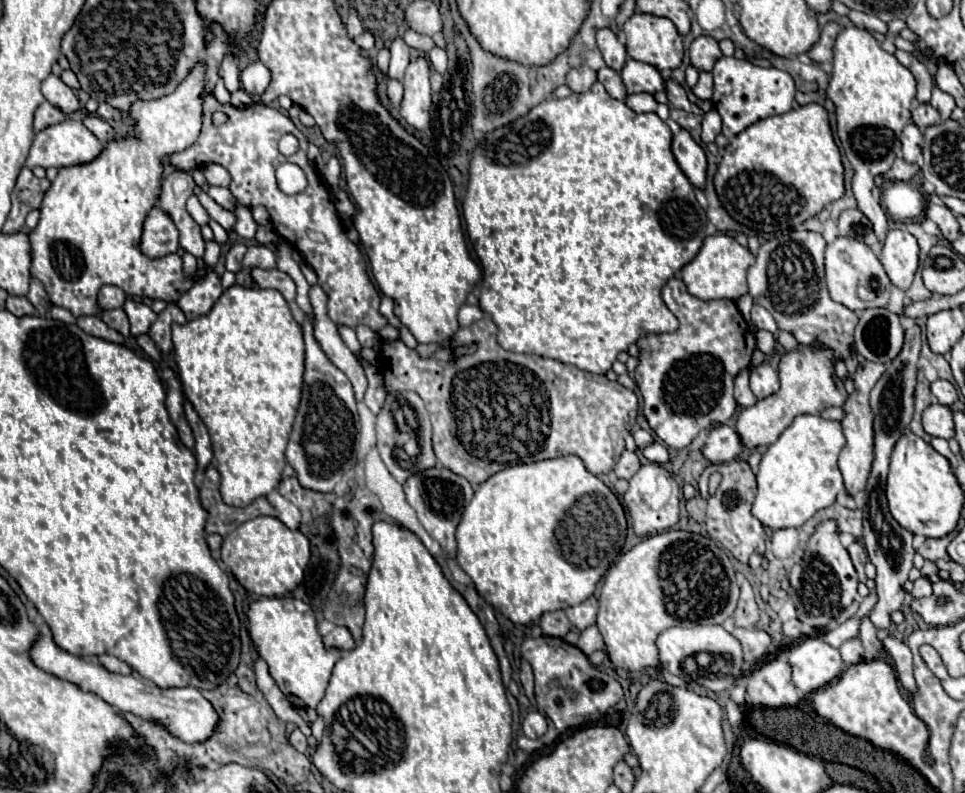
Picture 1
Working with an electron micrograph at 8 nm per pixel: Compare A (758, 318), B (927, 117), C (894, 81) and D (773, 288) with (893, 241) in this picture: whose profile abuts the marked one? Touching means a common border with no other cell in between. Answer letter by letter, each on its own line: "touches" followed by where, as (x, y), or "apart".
A: apart
B: apart
C: touches (885, 239)
D: apart

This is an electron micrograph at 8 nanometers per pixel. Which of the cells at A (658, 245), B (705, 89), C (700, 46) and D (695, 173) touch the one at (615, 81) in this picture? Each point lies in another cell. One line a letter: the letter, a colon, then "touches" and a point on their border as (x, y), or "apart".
A: touches (609, 93)
B: apart
C: apart
D: apart

